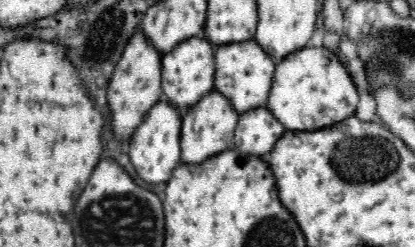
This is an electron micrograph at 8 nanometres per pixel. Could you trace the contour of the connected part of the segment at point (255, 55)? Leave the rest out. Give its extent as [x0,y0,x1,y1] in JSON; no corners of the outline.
[214,40,275,115]

